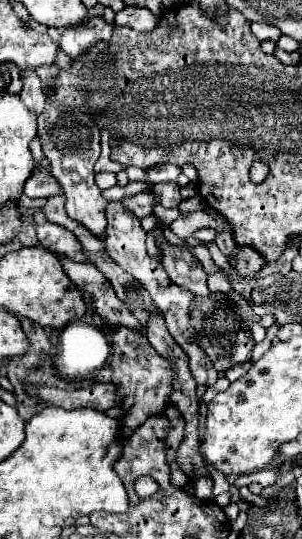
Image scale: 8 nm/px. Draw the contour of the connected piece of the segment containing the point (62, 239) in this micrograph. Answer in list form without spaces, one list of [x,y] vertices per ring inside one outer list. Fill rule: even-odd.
[[[35,209],[33,211],[33,221],[37,225],[37,237],[39,237],[39,243],[49,249],[49,251],[55,251],[55,253],[63,253],[63,255],[69,255],[69,259],[77,259],[77,263],[85,263],[85,255],[81,251],[81,245],[79,241],[73,237],[71,231],[63,229],[63,227],[57,227],[55,223],[47,221],[45,215],[43,215],[43,209]]]

